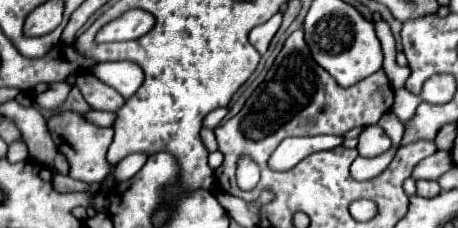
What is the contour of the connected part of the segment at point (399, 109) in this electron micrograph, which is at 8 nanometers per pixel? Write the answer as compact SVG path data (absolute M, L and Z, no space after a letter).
M400 88L400 90L394 90L394 96L396 96L396 102L392 106L392 112L396 114L396 118L406 126L406 122L410 122L410 118L414 116L414 110L418 106L420 96L414 96L410 94L406 88Z

